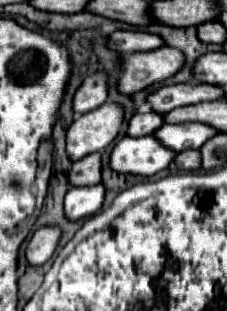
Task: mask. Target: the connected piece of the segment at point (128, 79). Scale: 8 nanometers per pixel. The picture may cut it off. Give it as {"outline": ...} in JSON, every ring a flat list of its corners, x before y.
{"outline":[[162,46,152,52,138,52,124,56,124,72,118,82,120,92,134,94,156,82,164,82,180,72,184,66,184,52,178,48]]}

